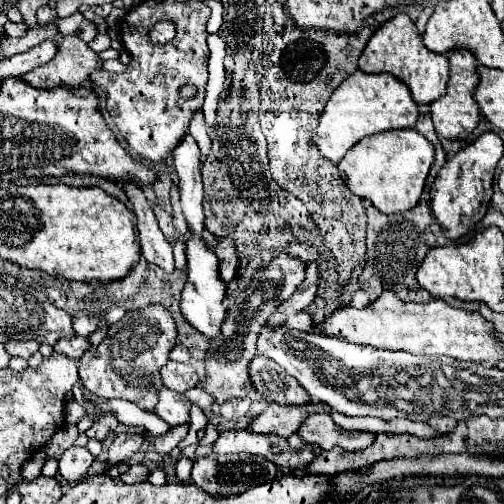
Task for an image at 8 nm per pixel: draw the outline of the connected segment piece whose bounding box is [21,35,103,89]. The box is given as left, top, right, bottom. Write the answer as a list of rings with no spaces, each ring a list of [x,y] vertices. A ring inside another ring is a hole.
[[[59,35],[57,43],[59,43],[59,51],[49,63],[21,77],[31,87],[77,89],[81,85],[91,83],[93,71],[103,69],[103,59],[93,49],[89,49],[89,45],[85,45],[81,39]]]

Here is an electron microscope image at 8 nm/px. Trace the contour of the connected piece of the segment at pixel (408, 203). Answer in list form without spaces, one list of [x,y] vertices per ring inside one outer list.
[[[413,127],[383,131],[361,139],[347,151],[337,167],[353,195],[369,199],[383,213],[403,213],[417,205],[433,157],[433,145]]]

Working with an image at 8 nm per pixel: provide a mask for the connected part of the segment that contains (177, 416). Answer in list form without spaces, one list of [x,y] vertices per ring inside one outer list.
[[[161,387],[157,391],[157,395],[159,395],[159,401],[157,401],[155,409],[153,409],[153,413],[157,417],[167,421],[171,427],[189,421],[189,407],[191,407],[191,403],[187,401],[185,395],[169,391],[167,387]]]

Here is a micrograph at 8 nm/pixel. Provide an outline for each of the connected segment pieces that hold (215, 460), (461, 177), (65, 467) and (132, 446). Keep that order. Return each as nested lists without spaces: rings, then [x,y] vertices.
[[[205,455],[195,459],[191,481],[201,487],[209,495],[241,495],[249,487],[259,485],[257,479],[273,479],[277,475],[277,467],[265,457],[251,457],[251,455]]]
[[[483,133],[477,141],[457,151],[445,161],[439,175],[435,177],[431,193],[431,211],[441,225],[445,237],[461,239],[465,237],[485,215],[487,205],[493,195],[493,175],[499,159],[503,157],[503,141],[497,133]]]
[[[69,447],[59,459],[59,473],[67,481],[77,481],[85,475],[85,471],[93,465],[95,457],[87,447]]]
[[[119,435],[119,437],[113,441],[113,445],[109,447],[109,457],[107,457],[107,461],[105,461],[103,473],[107,473],[113,465],[125,461],[125,459],[127,459],[129,455],[133,455],[135,451],[139,451],[141,441],[143,441],[143,439],[141,439],[141,437],[135,437],[135,435]]]

